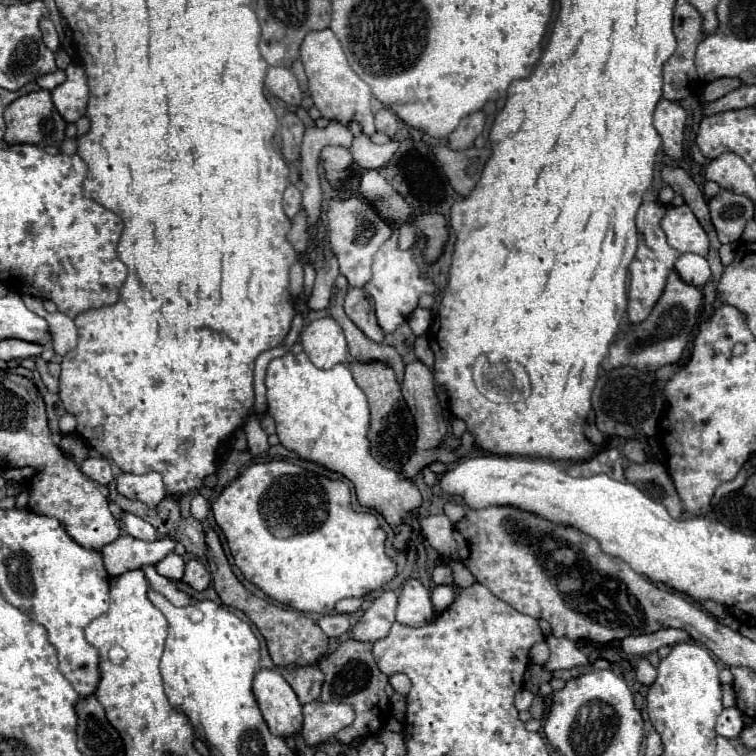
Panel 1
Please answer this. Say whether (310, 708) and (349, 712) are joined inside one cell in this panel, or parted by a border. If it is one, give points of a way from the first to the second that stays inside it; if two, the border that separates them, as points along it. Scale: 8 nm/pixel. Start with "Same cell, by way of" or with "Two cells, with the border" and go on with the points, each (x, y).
Same cell, by way of (330, 708)

